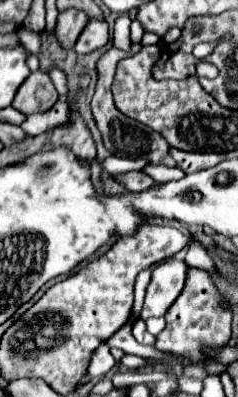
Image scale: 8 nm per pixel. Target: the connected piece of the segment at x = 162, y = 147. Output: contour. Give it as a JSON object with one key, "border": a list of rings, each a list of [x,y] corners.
{"border":[[[141,42],[137,44],[131,44],[129,50],[119,50],[119,48],[111,48],[107,54],[101,56],[101,60],[97,62],[97,72],[99,72],[99,80],[97,80],[97,90],[95,90],[95,96],[93,96],[93,102],[91,102],[91,110],[93,110],[93,118],[101,130],[101,136],[103,136],[103,142],[105,142],[105,148],[115,154],[115,156],[121,156],[121,158],[147,158],[151,164],[165,164],[165,166],[174,167],[175,160],[171,158],[169,154],[169,144],[167,140],[155,132],[155,130],[149,130],[145,124],[141,122],[135,122],[127,116],[123,116],[115,104],[113,104],[113,96],[111,96],[111,82],[113,82],[113,76],[115,76],[115,66],[119,60],[135,54],[141,50]]]}

